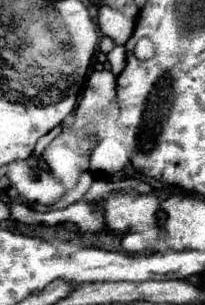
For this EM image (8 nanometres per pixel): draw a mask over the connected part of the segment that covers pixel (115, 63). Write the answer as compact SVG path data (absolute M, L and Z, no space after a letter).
M114 46L112 52L108 54L108 62L112 66L110 70L118 76L124 70L124 66L126 66L126 48L124 46Z

